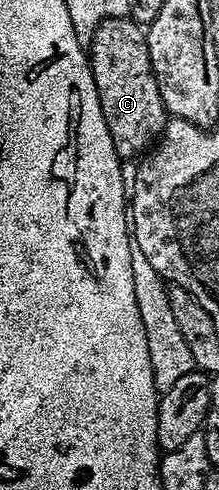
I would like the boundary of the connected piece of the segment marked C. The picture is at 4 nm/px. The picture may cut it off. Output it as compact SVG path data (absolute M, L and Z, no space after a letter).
M112 16L94 30L87 44L89 65L95 78L103 118L107 122L107 130L111 130L115 150L118 156L122 158L137 155L137 157L140 157L164 132L167 123L165 103L163 103L159 94L159 86L151 66L151 54L145 41L145 34L146 29L136 20L124 16Z

